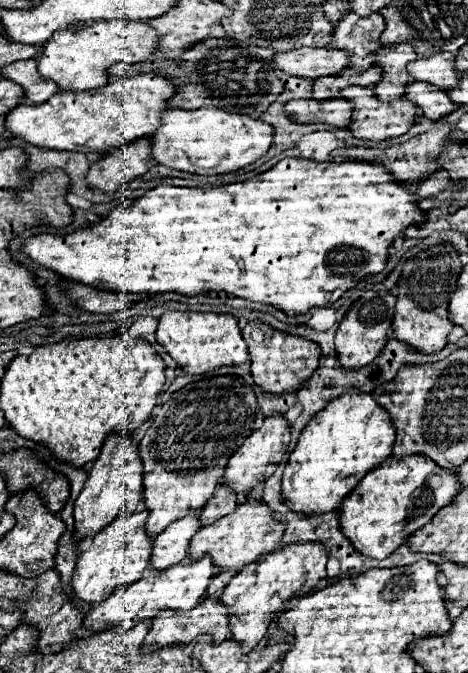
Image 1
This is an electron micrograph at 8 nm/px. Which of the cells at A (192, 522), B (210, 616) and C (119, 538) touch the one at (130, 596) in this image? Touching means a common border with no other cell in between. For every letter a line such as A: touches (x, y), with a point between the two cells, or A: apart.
A: touches (165, 568)
B: touches (175, 610)
C: touches (121, 587)

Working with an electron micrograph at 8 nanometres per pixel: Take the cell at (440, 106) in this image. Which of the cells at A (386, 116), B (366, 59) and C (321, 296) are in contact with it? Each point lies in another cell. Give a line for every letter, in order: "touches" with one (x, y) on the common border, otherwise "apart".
A: touches (414, 103)
B: apart
C: apart

